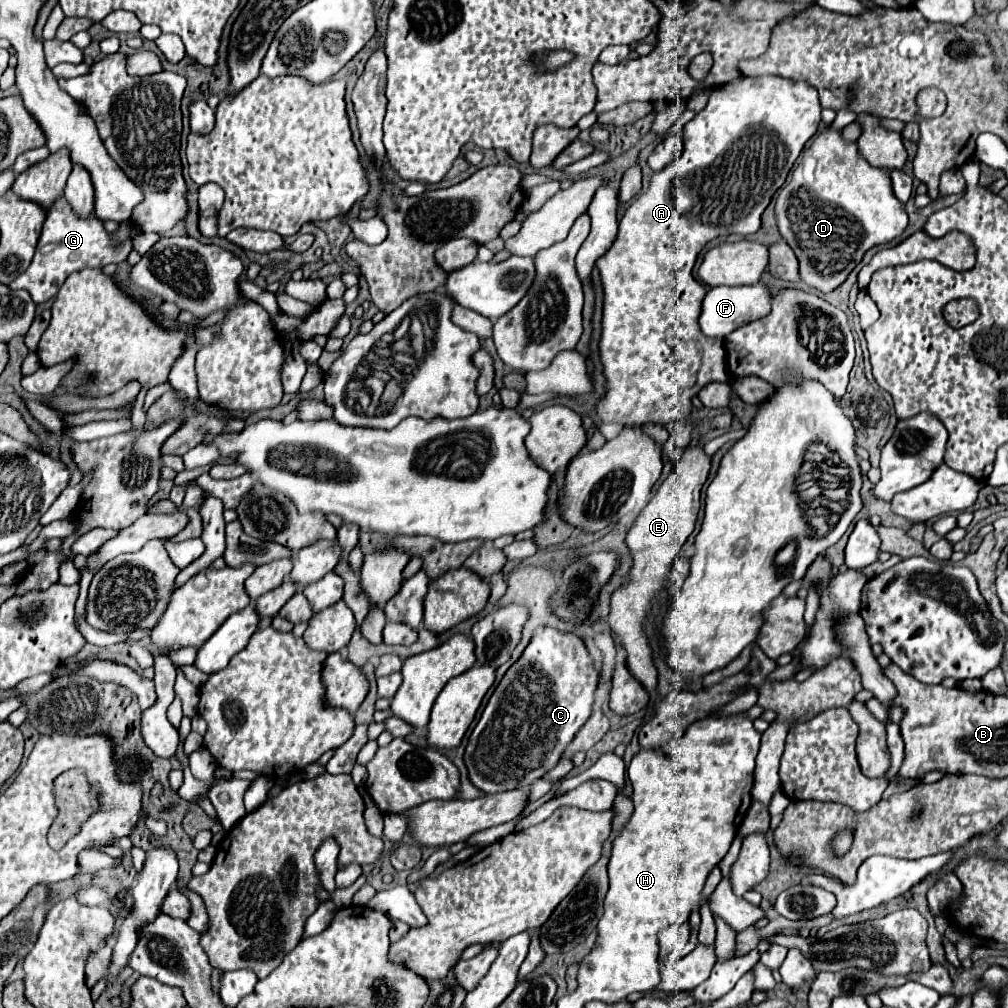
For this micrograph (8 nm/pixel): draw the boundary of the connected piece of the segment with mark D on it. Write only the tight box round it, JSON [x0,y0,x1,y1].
[775,125,907,295]

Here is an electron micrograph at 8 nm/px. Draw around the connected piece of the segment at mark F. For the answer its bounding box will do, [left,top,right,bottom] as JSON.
[699,281,771,337]

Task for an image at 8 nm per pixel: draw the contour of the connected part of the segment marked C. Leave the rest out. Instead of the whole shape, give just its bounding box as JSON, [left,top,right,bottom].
[463,627,599,795]

